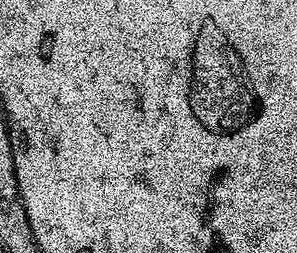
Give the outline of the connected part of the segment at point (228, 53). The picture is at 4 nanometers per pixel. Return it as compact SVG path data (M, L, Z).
M209 16L202 18L198 31L203 36L211 34L214 38L200 37L190 41L186 110L190 110L190 118L194 118L194 122L206 130L206 134L214 134L214 138L231 138L234 134L242 134L246 126L254 126L254 122L262 118L262 94L254 94L254 70L246 66L242 50L233 50L218 37L222 35L222 26L218 26L216 19Z

